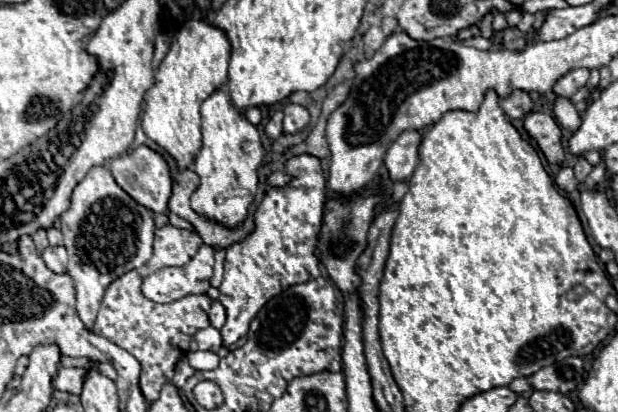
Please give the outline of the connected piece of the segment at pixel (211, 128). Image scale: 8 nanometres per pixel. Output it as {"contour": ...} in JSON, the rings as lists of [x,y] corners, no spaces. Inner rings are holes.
{"contour":[[[218,89],[210,95],[202,107],[202,149],[196,155],[194,171],[200,177],[200,185],[190,197],[192,209],[216,221],[228,229],[236,229],[248,217],[248,207],[254,203],[258,191],[258,169],[264,163],[266,151],[260,141],[258,129],[246,121],[242,113],[232,105],[228,91]]]}

